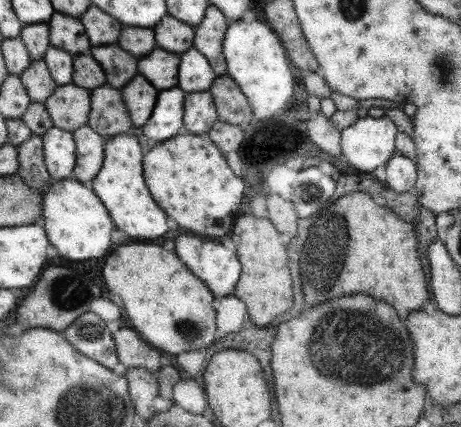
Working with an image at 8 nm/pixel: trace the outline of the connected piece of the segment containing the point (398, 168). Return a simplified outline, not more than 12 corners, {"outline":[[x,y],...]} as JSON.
{"outline":[[395,152],[385,163],[384,185],[396,194],[411,192],[412,159]]}

